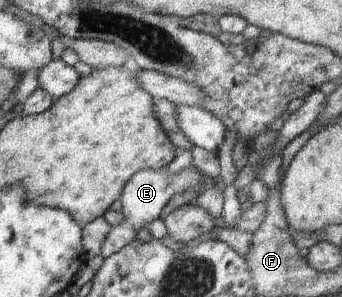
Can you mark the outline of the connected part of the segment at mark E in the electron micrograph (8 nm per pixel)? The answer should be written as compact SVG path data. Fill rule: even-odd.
M191 164L189 168L184 168L178 174L170 174L166 168L162 170L148 169L140 170L124 186L120 195L122 203L121 212L124 214L124 222L117 226L112 226L110 232L102 244L100 254L102 257L108 258L111 254L116 254L118 250L122 250L124 246L130 244L136 238L136 234L141 228L144 228L149 222L160 218L162 209L174 194L184 194L184 192L203 192L202 191L202 172L198 168L194 168Z

